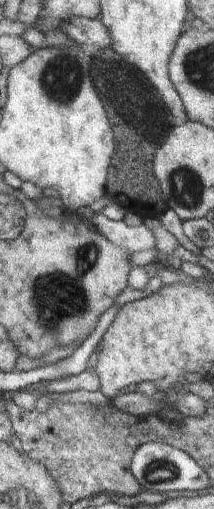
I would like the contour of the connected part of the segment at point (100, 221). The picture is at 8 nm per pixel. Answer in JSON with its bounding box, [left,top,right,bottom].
[91,212,157,253]

